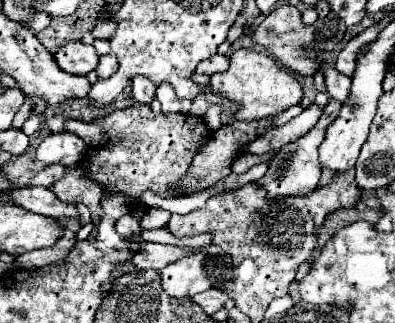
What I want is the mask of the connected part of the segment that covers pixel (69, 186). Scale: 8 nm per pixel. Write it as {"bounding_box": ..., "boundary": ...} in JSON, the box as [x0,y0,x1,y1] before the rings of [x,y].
{"bounding_box":[50,165,102,242],"boundary":[[[78,165],[68,167],[62,181],[58,181],[58,183],[54,183],[54,187],[50,187],[60,201],[64,201],[64,203],[84,203],[90,209],[94,224],[94,228],[87,238],[90,242],[95,240],[98,225],[102,221],[102,203],[100,203],[100,199],[102,199],[100,191],[102,189],[98,189],[98,187],[100,185],[94,183],[92,179],[88,179],[80,171]]]}

